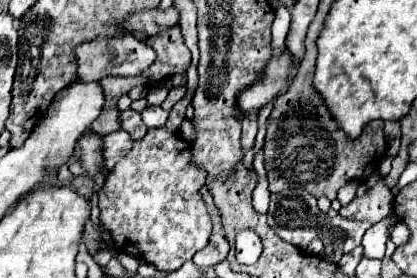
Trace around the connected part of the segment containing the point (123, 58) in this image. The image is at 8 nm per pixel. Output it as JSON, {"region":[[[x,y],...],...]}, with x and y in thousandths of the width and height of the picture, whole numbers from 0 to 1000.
{"region":[[[300,126],[300,133],[271,133],[271,140],[228,140],[218,155],[189,162],[185,169],[185,263],[194,277],[194,291],[242,291],[247,277],[261,270],[285,270],[285,277],[319,277],[319,270],[338,270],[343,255],[353,255],[367,219],[372,219],[372,183],[348,155],[324,140],[319,126]]]}

